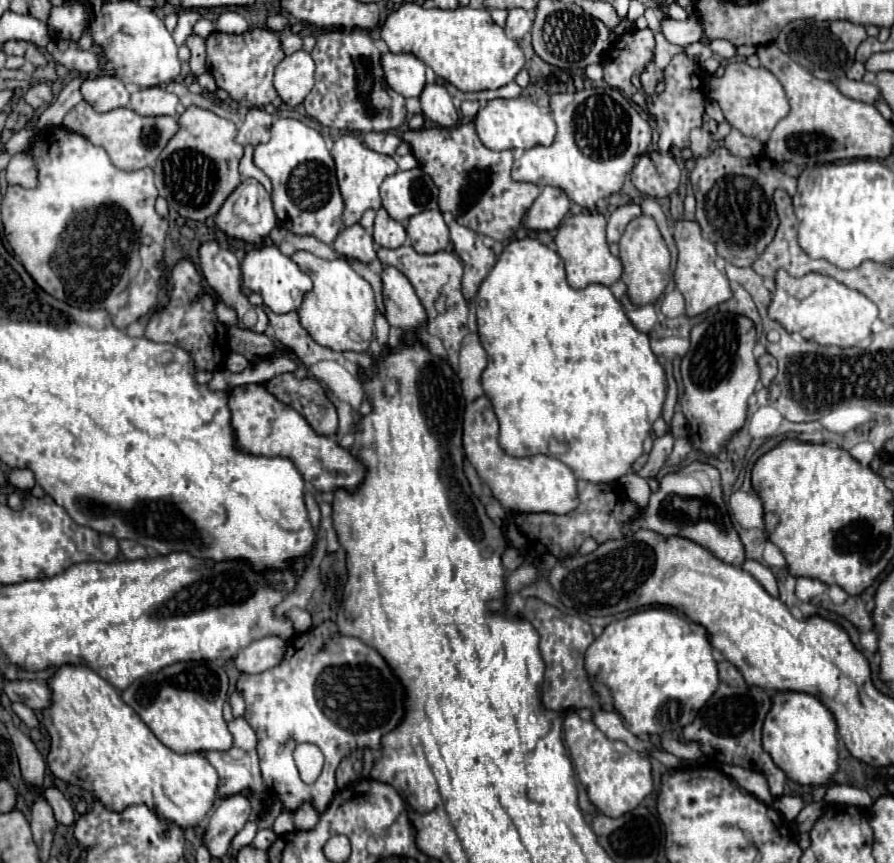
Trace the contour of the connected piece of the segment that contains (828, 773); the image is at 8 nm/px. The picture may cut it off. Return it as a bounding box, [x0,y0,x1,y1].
[763,691,837,785]

